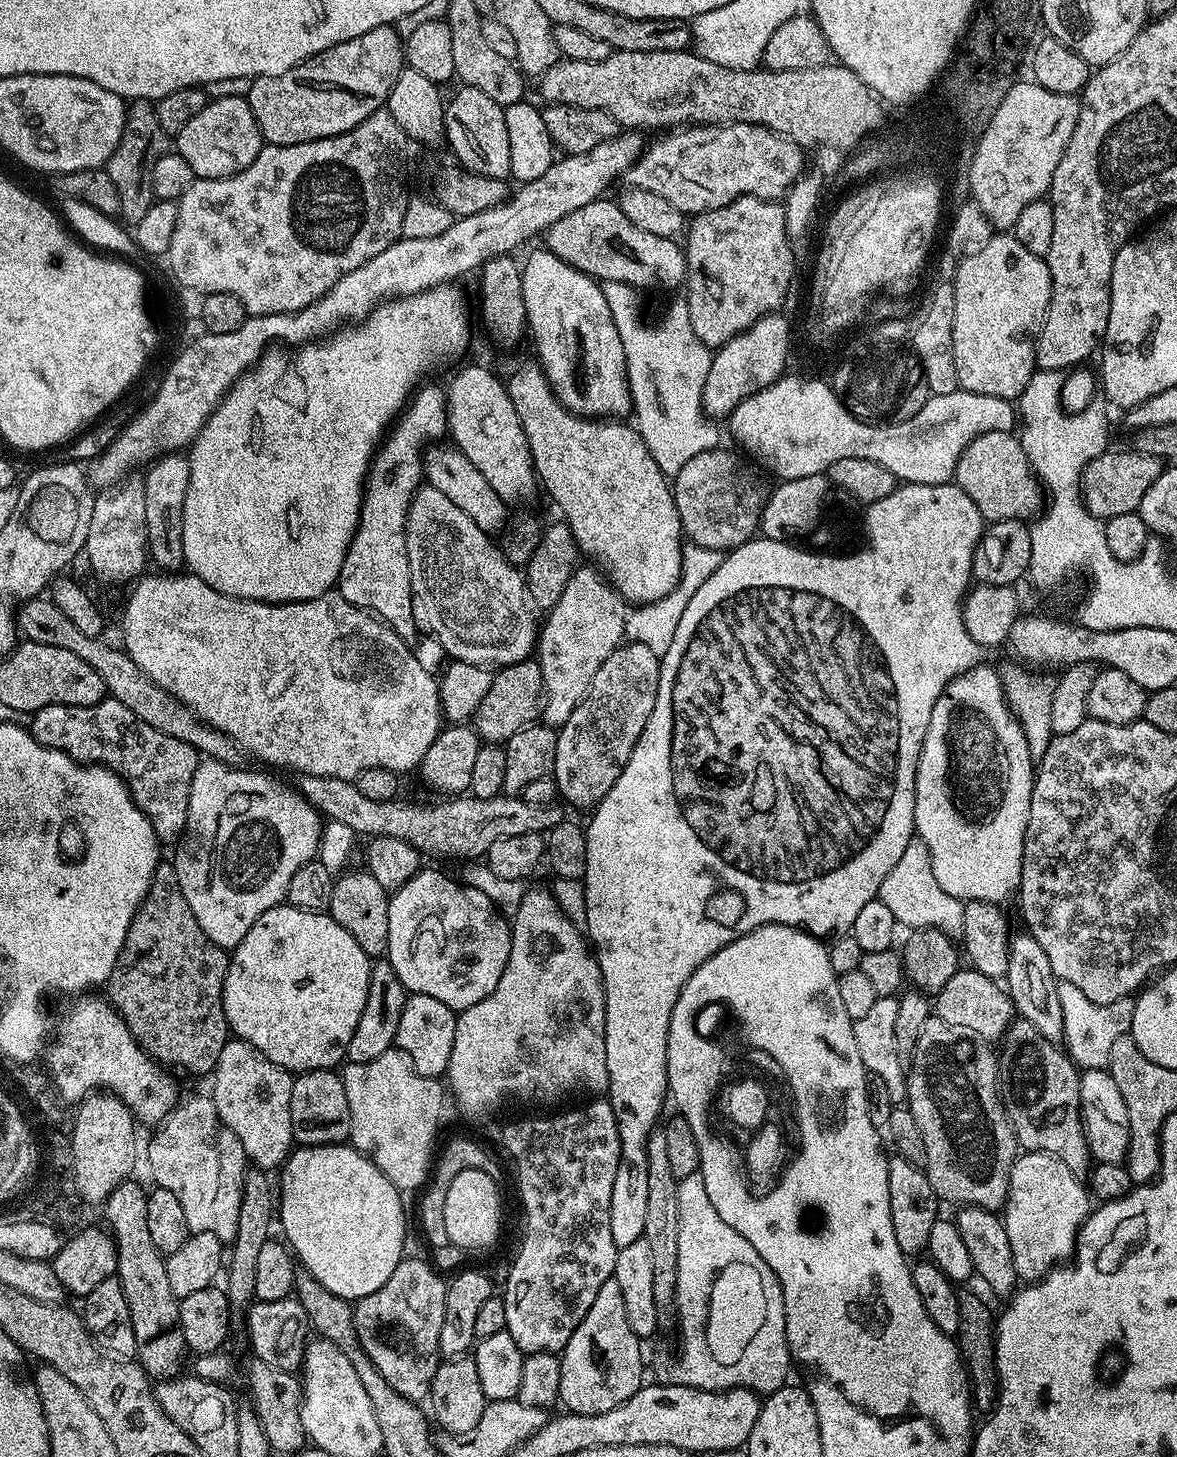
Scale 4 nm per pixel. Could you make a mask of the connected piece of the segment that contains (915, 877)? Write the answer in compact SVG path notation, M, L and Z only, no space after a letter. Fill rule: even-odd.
M913 838L898 858L894 870L886 874L880 887L879 900L894 914L897 925L909 924L909 929L937 928L947 936L955 937L962 926L964 904L958 898L946 894L942 886L938 886L938 878L934 878L934 870L930 866L930 858L926 846L918 838Z

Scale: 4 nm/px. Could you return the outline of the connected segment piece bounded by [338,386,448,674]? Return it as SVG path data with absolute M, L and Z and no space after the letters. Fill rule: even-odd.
M424 387L415 389L410 403L399 413L398 419L391 425L390 431L373 455L364 486L360 525L356 527L354 538L346 550L338 591L342 600L379 616L385 624L389 624L403 640L412 645L412 652L418 662L422 662L428 672L436 674L445 667L446 653L436 637L422 630L418 623L418 613L412 608L410 566L406 565L404 568L404 584L394 584L394 578L384 578L384 556L380 546L380 524L384 524L382 518L386 516L386 504L390 502L390 510L394 512L394 494L404 492L404 505L407 508L412 505L412 498L420 491L424 480L422 453L429 441L443 437L440 435L448 432L448 403L445 393L441 389L439 392L436 388Z

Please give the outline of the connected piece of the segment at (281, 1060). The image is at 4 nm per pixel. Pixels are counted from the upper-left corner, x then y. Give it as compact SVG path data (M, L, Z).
M287 902L278 908L266 910L266 914L262 914L262 918L258 918L258 922L254 922L254 926L246 930L246 938L242 938L242 942L238 942L238 946L230 952L228 973L222 994L229 1033L235 1039L250 1042L250 1046L254 1046L254 1050L262 1053L267 1060L293 1074L319 1068L335 1069L345 1063L350 1038L354 1038L354 1030L358 1030L358 1018L362 1018L362 1010L366 1006L366 994L370 990L372 966L373 961L364 953L362 946L358 946L358 942L354 942L354 938L350 938L350 934L346 934L346 930L342 930L342 926L338 926L338 922L334 922L331 916L323 912L307 912L301 908L294 908Z

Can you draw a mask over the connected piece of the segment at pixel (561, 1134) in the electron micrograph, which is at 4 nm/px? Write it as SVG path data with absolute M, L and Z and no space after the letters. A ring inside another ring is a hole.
M592 1098L581 1108L572 1108L569 1112L560 1112L557 1116L540 1116L537 1120L520 1120L517 1124L508 1124L504 1128L504 1148L512 1155L516 1163L516 1180L520 1183L520 1200L524 1203L524 1241L516 1252L516 1261L508 1272L508 1281L504 1284L502 1295L506 1306L506 1331L524 1353L555 1352L563 1353L566 1342L570 1342L570 1334L578 1330L582 1318L586 1318L586 1310L594 1306L594 1298L598 1298L598 1290L602 1282L614 1277L616 1253L618 1245L614 1242L614 1234L610 1234L610 1198L614 1190L614 1174L618 1174L620 1161L620 1135L618 1122L614 1118L614 1110L607 1099Z

